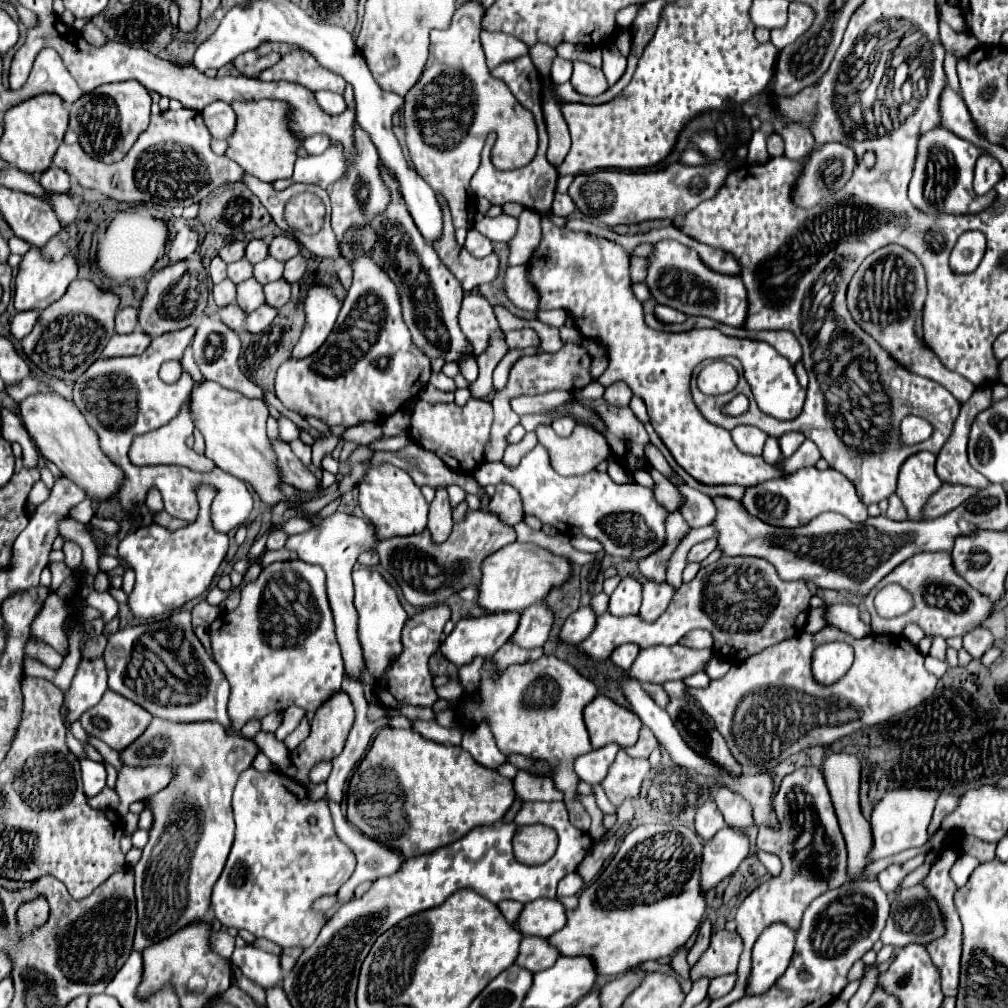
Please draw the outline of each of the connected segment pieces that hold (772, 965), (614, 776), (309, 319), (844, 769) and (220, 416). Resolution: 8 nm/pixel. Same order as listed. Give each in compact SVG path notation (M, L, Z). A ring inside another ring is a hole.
M772 924L768 926L760 938L754 944L752 950L752 976L748 982L748 994L760 994L764 990L768 990L780 976L782 972L788 968L792 952L794 952L794 944L796 944L796 928L788 928L786 924Z
M624 750L616 754L616 760L612 762L612 768L608 768L608 776L600 782L604 788L608 800L614 806L620 806L620 802L628 796L636 798L640 792L640 784L650 772L648 760L634 760Z
M310 288L306 296L306 326L290 358L302 360L304 356L312 356L312 352L316 352L320 344L324 344L324 340L330 336L338 312L340 302L330 288Z
M832 754L824 760L822 764L822 772L826 778L826 786L830 790L832 802L834 802L834 810L840 822L840 830L844 834L846 840L846 848L848 848L848 876L856 878L862 868L868 864L866 862L866 854L872 846L872 836L870 836L870 824L868 820L862 816L860 806L858 806L858 786L860 786L860 762L856 756L850 754Z
M202 380L200 384L194 386L188 406L196 430L200 430L200 434L204 436L206 442L204 454L210 460L214 460L218 468L240 480L250 482L252 490L256 490L262 502L266 504L278 504L286 500L278 490L280 476L278 470L274 468L274 456L272 456L274 452L266 436L266 420L270 412L264 400L246 398L240 392L230 392L216 382Z

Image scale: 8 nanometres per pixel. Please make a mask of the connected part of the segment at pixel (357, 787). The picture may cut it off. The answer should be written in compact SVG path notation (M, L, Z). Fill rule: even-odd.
M386 726L378 732L366 758L350 778L346 818L368 838L396 850L398 854L418 856L462 838L474 826L502 820L514 802L514 782L500 776L496 770L478 764L462 746L438 744L426 740L414 730L396 730Z

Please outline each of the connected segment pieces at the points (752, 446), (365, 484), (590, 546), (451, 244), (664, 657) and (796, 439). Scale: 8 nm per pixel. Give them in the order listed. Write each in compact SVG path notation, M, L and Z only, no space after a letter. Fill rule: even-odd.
M742 426L740 428L740 448L748 454L760 454L762 452L762 446L764 446L764 440L766 440L766 434L754 426Z
M366 462L366 474L356 484L360 494L360 508L364 516L376 526L378 538L390 538L390 536L408 536L422 532L426 528L426 516L428 516L428 504L420 492L420 486L408 476L408 472L392 466L392 464L370 464Z
M572 536L570 542L576 550L582 550L582 552L600 552L602 550L602 544L598 540L592 540L586 536Z
M438 196L438 200L442 206L443 231L442 238L434 244L434 250L438 252L444 266L456 276L456 280L462 284L464 292L468 292L480 284L494 282L498 278L498 266L500 266L498 256L492 252L490 256L474 258L470 252L459 248L455 239L455 228L450 210L440 196Z
M682 644L652 646L640 650L640 656L630 668L630 676L638 678L640 682L656 684L664 684L668 680L684 680L704 670L712 656L712 650L694 650L684 648Z
M786 432L784 436L780 436L780 448L782 448L782 454L784 454L784 458L788 458L788 456L792 456L794 452L796 452L796 448L804 442L806 438L802 436L802 434L794 434L794 432Z

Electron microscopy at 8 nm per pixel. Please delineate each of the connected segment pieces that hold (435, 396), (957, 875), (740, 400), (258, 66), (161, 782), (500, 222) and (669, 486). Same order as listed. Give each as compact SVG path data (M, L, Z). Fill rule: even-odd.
M426 386L420 398L426 402L454 402L454 392L442 392L434 386Z
M962 856L962 858L954 864L954 868L952 868L952 872L950 872L952 880L956 882L956 886L962 888L962 886L968 882L970 874L974 872L974 868L976 868L978 864L980 864L980 862L978 862L976 858L972 858L972 856Z
M738 394L732 398L732 402L726 406L726 414L744 414L748 410L748 398L744 394Z
M246 52L246 54L242 54L242 56L238 56L238 58L234 60L234 66L236 66L236 70L240 70L244 76L248 76L248 78L258 78L262 70L274 66L278 60L280 60L280 54L276 54L276 52L270 52L268 56L262 56L262 58L256 56L256 52Z
M122 764L116 780L116 792L120 796L120 814L128 812L128 806L138 800L146 800L152 794L160 792L162 788L168 786L172 778L170 768L166 766L126 766Z
M500 214L496 218L484 216L482 220L476 220L474 228L492 242L508 242L516 234L518 220L508 214Z
M650 468L648 472L654 478L654 496L656 496L656 502L660 502L660 506L664 506L668 512L678 510L678 506L682 504L682 496L678 494L676 486L668 478L660 476L660 472L656 472L654 468Z

